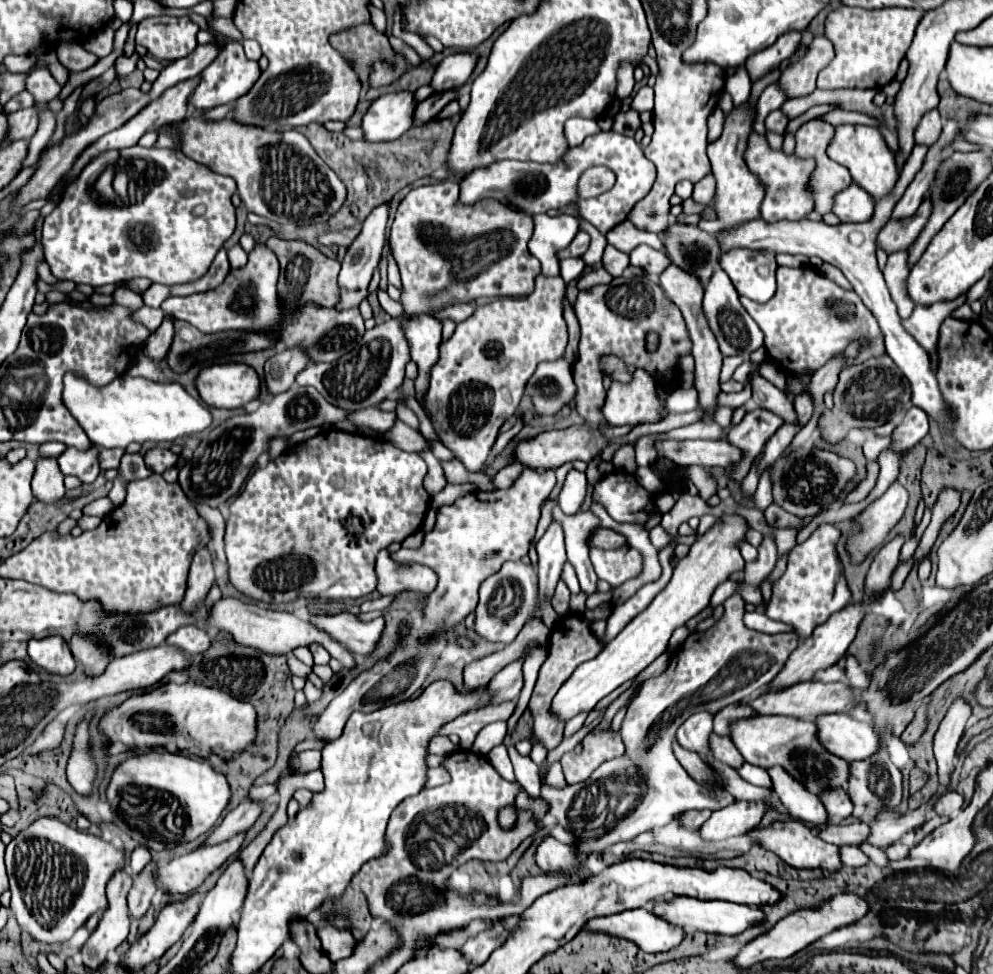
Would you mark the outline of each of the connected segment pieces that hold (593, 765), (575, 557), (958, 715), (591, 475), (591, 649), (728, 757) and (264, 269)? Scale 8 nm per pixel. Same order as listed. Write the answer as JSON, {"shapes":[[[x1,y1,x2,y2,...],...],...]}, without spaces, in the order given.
{"shapes":[[[610,728,602,732,590,732,586,738,560,758,562,772,568,784,578,784,586,780,602,762,622,756,624,744,618,732]],[[558,506,552,512,554,520,562,522,564,534,566,534,566,552,568,552,568,562,574,566,580,586,586,594,596,592,596,572,590,564,588,558,588,536,590,532,600,526,598,518,588,510,588,512,578,512,578,516,566,516]],[[956,696,934,734,934,756,938,762,938,776,942,780,942,786,950,782,950,772,954,770,956,746,960,742,960,736,964,734,968,718,970,718,970,704,962,696]],[[596,456,594,460,590,460,590,464,588,464,588,468,586,468,586,476,588,476,588,482,594,486,594,484,598,484,598,480,600,480,600,470,598,470,598,464,600,464,600,456]],[[566,614,566,616,560,618,556,628,552,628,548,658,540,668,540,674,538,674,530,704,528,704,528,708,532,712,532,718,534,718,534,736,540,742,544,742,544,746,548,750,554,750,562,742,562,732,564,732,564,720,558,720,558,716,554,716,554,712,552,712,552,698,556,696,560,686,568,680,568,676,582,662,586,662,590,658,596,658,598,652,604,648,604,644,592,634,590,626,592,626,592,622,584,620,582,614]],[[714,734,714,736,710,738,710,752,712,752,712,756,714,756,716,760,722,760,722,762,726,762,726,764,732,764,734,768,744,762,742,754,736,750,736,746,734,746,726,736]],[[256,244,248,254,248,262,240,268,232,268,230,276,226,276,224,284,210,292,190,294,184,298,168,298,162,304,166,314,172,314,176,320,184,320,198,328,204,334,222,332,222,330,248,330,248,332,274,332,278,336,278,324,286,312,278,304,278,282,280,264,274,252,266,248,266,244]]]}

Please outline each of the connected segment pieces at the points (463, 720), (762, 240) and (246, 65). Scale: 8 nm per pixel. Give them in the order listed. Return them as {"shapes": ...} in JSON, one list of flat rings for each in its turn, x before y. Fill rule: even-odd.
{"shapes":[[[516,702,510,704,496,704,496,706,486,706,482,710,474,710,474,712,466,712,462,716,458,716,456,720,448,722,440,736,450,736,450,734,458,734,460,736,460,748,462,750,470,750,474,744,474,738,478,736,478,732,492,722,506,722,512,712,516,710]],[[916,146,910,154,910,158,906,160,904,168,902,168,902,176,898,178,898,188,894,188,894,196,886,196,886,200,878,200,876,202,876,214,862,224,836,224,836,226,828,226,824,222,812,222,812,220,780,220,778,224,766,224,766,220,758,218,758,220,750,220,746,224,742,224,742,228,734,230,734,232,726,232,726,236,716,236,722,244,722,250,730,250,730,248,748,248,748,250,768,250,768,252,782,252,782,254,804,254,804,256,818,256,828,264,834,264,836,268,840,268,844,272,844,276,848,278,848,282,852,284,854,292,862,298,862,302,868,306,868,310,876,316,882,334,884,334,884,344,886,344,886,352,890,354,890,358,898,364,898,368,902,370,902,374,910,380,912,386,912,404,922,408,924,412,928,412,936,422,938,428,944,436,948,436,942,424,942,414,946,414,946,404,942,400,940,388,938,388,938,380,934,376,934,372,930,370,930,360,928,360,928,352,902,328,900,324,900,316,896,312,896,306,890,298,888,286,884,282,882,272,878,270,876,264,876,234,878,230,888,222,890,218,890,208,894,208,894,204,902,198,902,192,908,188,908,184,914,180,918,168,924,162,924,154,926,148,924,146]],[[226,42,222,52,218,54,218,58,202,72,202,80,200,80,198,88,194,90,194,94,190,96,190,104,200,110,212,110,220,104,230,104,234,100,238,100,238,96,244,96,246,92,250,92,250,88,254,86,254,80,258,80,258,76,260,76,258,62,246,60,240,42]]]}

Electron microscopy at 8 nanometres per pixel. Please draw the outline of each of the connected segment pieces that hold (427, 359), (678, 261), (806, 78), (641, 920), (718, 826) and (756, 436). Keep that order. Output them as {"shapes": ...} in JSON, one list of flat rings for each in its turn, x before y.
{"shapes":[[[414,316,406,322,404,334,410,342,412,360,418,364,418,378,414,380,416,398,420,400,428,390,428,372,438,360,438,346,442,342,442,322,434,316]],[[674,222,664,232,664,246,672,264,696,274,702,282,718,270,718,258,722,254,720,244,712,234,696,226]],[[818,36,810,42,808,52,802,60,796,60,794,64,788,64,782,70,782,76,778,80,778,86,786,94,786,98,798,98,808,96,816,90,816,76,818,72,830,64,834,58,834,46,824,36]],[[644,908,592,918,584,928,588,932,608,932,608,936,630,940,644,952,668,952,670,948,678,946,686,934,682,928,672,928,666,920]],[[736,800,726,808,712,812,712,816,702,824,700,834,708,840,724,840,732,836,742,836,750,828,756,828,766,812,766,806,760,802]],[[754,408,754,410,746,412,744,420,736,428,730,430,728,442,738,446,744,454,742,462,738,462,736,466,730,468,730,476,734,480,742,480,748,474,750,464,764,448,764,442,768,442,768,438,782,424,784,424,784,420,780,416,774,416,772,412,766,412,764,408]]]}

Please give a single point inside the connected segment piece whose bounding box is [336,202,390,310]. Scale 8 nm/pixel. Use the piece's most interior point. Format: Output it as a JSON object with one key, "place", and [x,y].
{"place":[363,256]}

